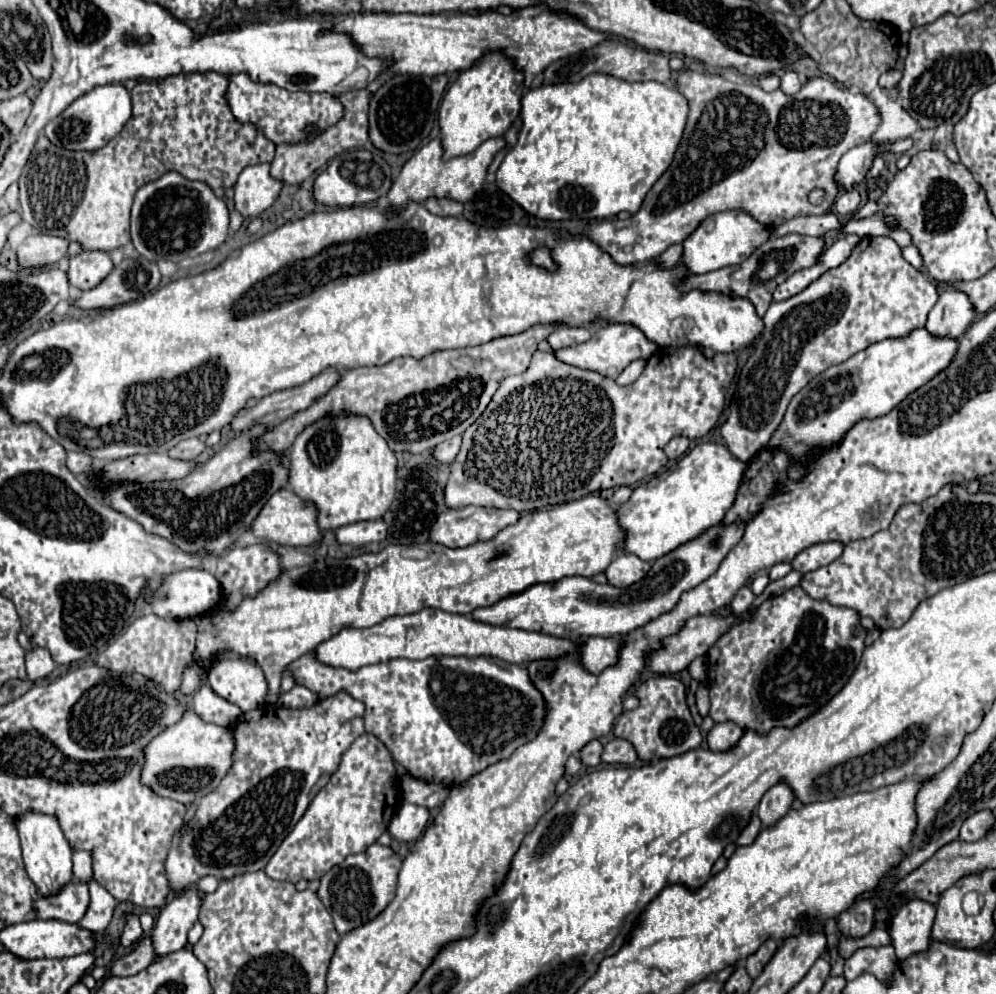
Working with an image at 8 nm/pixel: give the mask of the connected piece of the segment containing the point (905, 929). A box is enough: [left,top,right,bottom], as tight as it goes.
[888,898,936,960]

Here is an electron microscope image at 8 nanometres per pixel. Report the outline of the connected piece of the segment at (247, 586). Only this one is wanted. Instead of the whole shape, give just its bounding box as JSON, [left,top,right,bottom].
[216,542,282,610]

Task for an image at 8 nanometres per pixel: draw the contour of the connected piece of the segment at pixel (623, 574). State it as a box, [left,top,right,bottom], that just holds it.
[604,552,650,588]

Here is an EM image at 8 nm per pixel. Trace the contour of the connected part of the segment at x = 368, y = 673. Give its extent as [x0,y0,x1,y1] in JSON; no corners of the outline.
[290,654,546,786]

